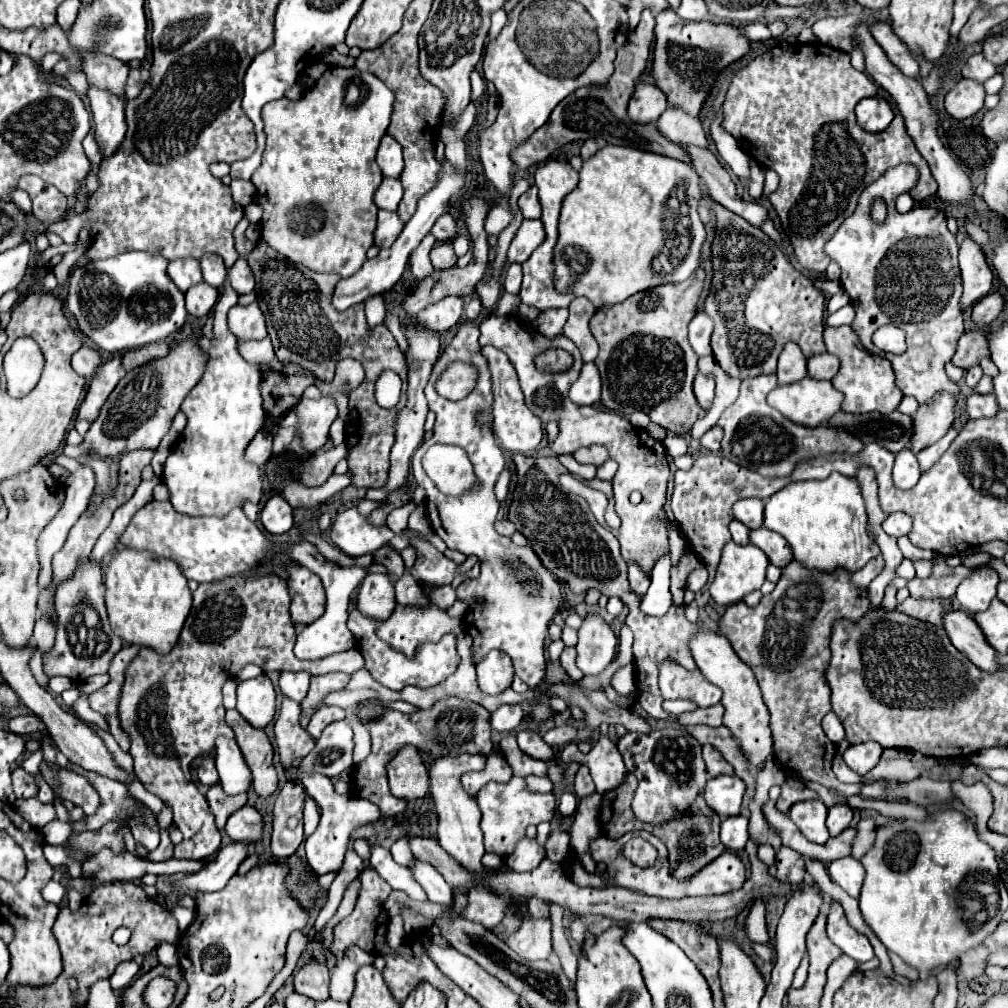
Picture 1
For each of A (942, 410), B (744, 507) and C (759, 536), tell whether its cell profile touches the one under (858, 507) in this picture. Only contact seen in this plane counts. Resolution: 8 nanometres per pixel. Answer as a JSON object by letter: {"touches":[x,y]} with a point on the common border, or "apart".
{"A":"apart","B":{"touches":[763,512]},"C":{"touches":[782,537]}}

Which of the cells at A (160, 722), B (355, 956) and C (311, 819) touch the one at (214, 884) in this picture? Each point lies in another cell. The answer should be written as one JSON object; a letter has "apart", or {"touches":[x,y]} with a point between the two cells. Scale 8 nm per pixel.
{"A":{"touches":[214,854]},"B":"apart","C":"apart"}

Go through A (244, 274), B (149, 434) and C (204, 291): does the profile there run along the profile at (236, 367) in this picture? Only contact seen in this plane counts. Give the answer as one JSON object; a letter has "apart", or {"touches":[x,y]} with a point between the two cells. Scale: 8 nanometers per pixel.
{"A":{"touches":[232,287]},"B":{"touches":[200,376]},"C":{"touches":[217,301]}}

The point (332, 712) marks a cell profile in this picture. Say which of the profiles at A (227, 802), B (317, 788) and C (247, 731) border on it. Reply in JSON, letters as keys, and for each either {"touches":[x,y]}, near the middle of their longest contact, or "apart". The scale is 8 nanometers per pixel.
{"A":"apart","B":"apart","C":"apart"}

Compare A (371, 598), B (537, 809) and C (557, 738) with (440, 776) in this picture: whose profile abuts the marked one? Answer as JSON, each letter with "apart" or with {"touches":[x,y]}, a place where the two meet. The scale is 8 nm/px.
{"A":"apart","B":{"touches":[480,822]},"C":"apart"}

